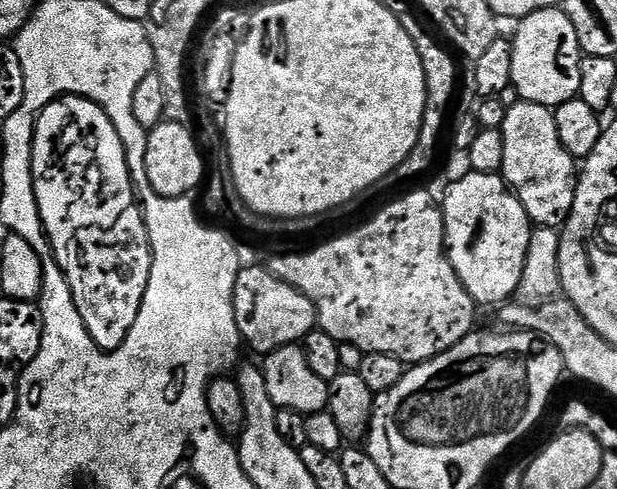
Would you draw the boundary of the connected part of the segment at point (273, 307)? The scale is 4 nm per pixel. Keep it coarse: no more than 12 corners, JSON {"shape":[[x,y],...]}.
{"shape":[[241,267],[234,318],[259,354],[318,327],[314,302],[267,267]]}

